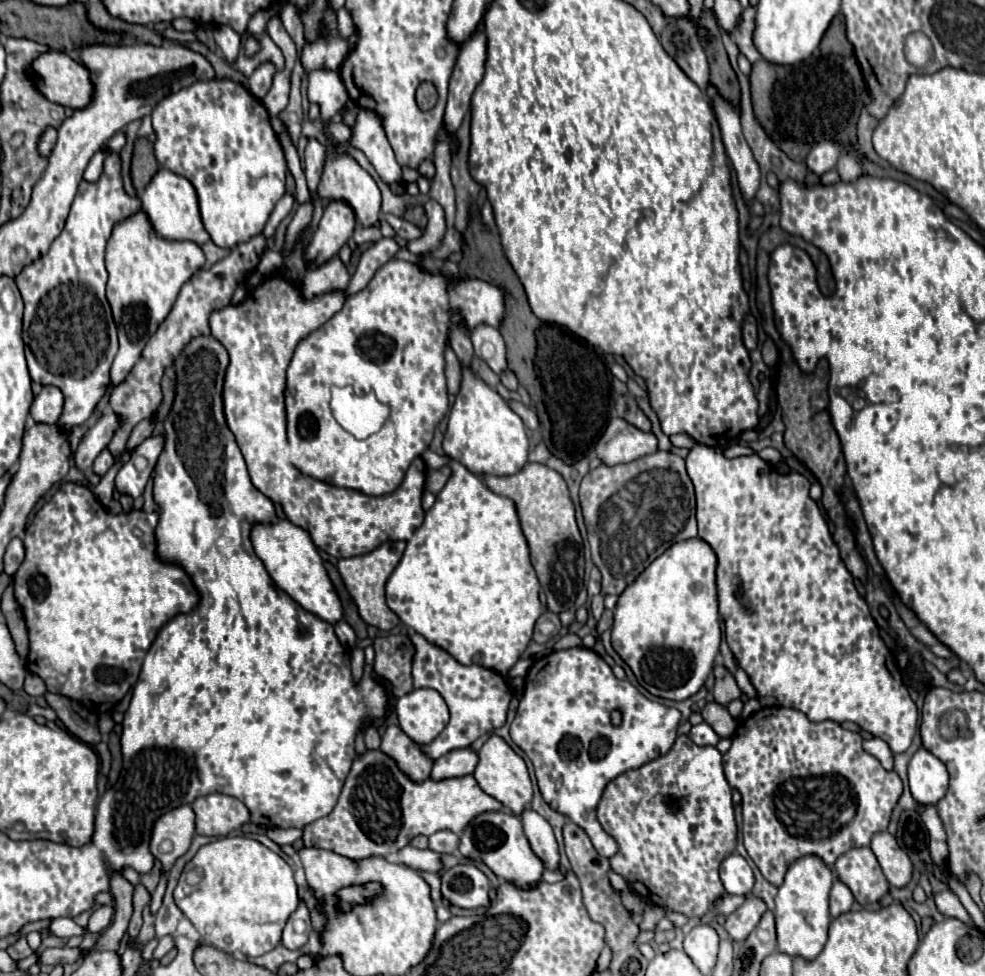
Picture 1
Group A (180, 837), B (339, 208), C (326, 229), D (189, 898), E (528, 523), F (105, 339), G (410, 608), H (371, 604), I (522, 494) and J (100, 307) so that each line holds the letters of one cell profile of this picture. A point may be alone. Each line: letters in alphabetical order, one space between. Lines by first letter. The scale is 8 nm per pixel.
A
B C
D
E I
F J
G
H

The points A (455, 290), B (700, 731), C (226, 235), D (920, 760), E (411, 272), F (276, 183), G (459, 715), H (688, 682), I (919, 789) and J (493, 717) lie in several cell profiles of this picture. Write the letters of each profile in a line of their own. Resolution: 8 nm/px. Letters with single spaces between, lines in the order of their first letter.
A E
B
C F
D I
G J
H

